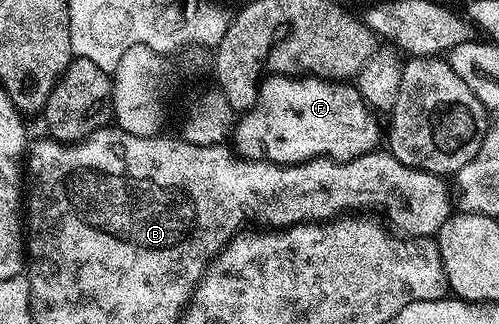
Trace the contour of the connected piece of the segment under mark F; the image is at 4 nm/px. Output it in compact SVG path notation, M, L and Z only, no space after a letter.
M277 72L260 83L257 103L236 119L231 131L231 146L240 157L264 160L276 166L294 166L310 162L313 158L331 158L335 162L350 162L364 154L372 154L383 142L383 126L377 123L378 115L356 88L345 80L333 81L316 76L288 78Z

